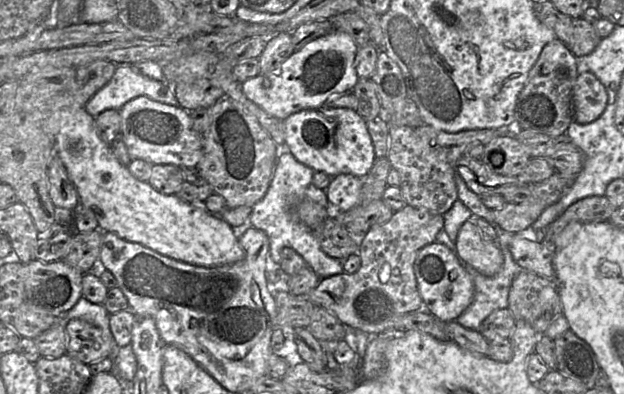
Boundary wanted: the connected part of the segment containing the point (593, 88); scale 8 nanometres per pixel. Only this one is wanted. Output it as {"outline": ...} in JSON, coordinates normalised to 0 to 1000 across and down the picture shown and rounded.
{"outline":[[[933,178],[918,223],[918,302],[942,315],[958,302],[974,256],[973,231],[962,203],[946,180]]]}

